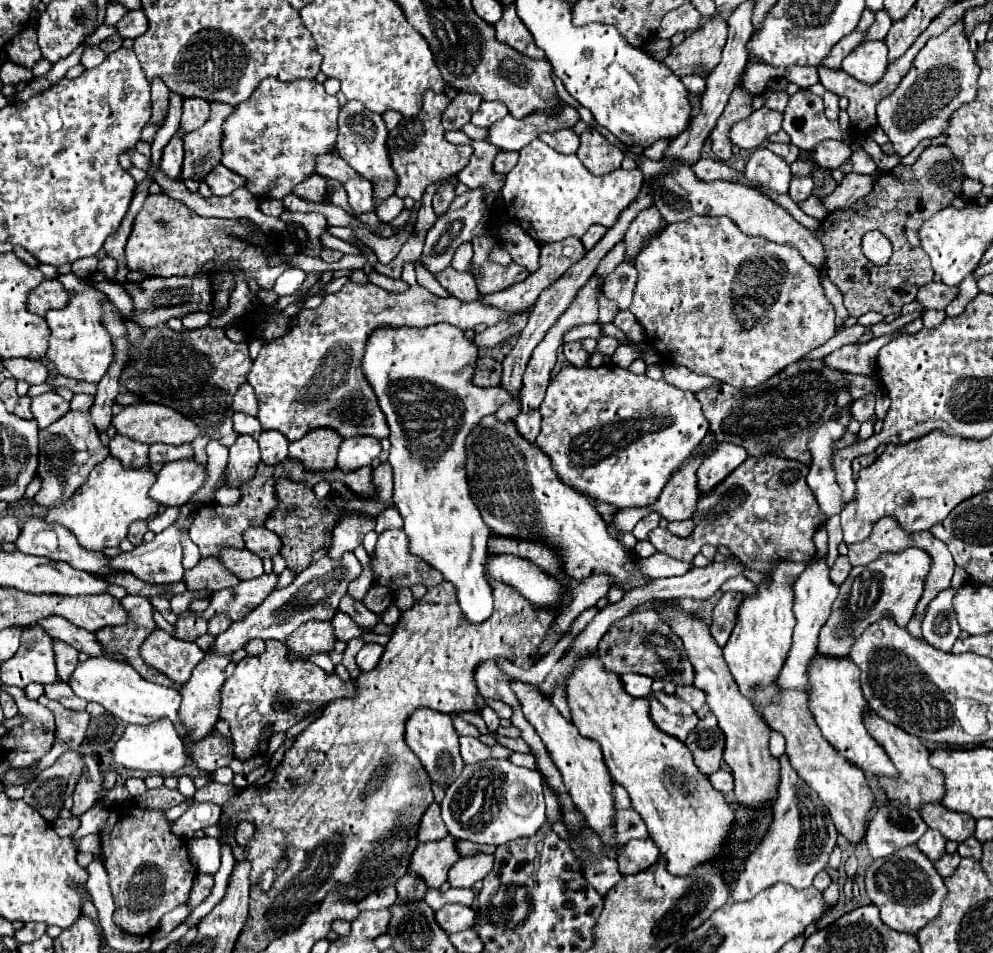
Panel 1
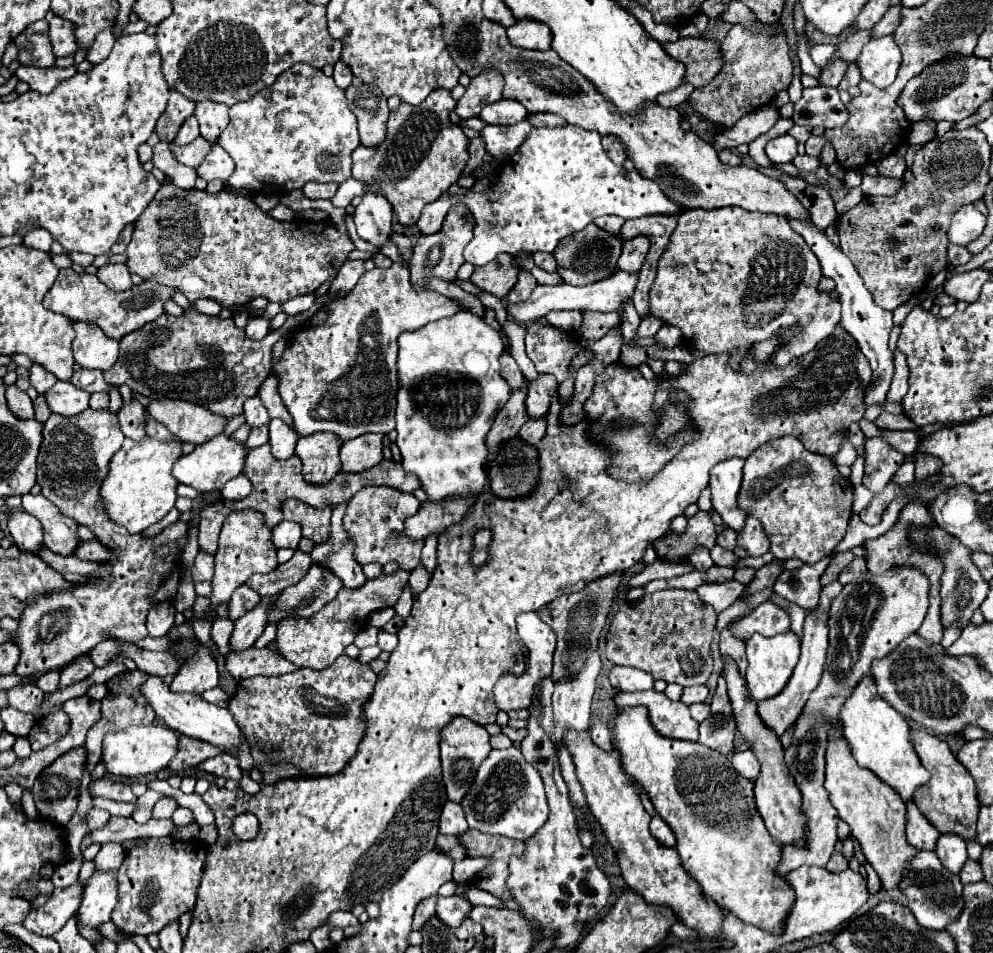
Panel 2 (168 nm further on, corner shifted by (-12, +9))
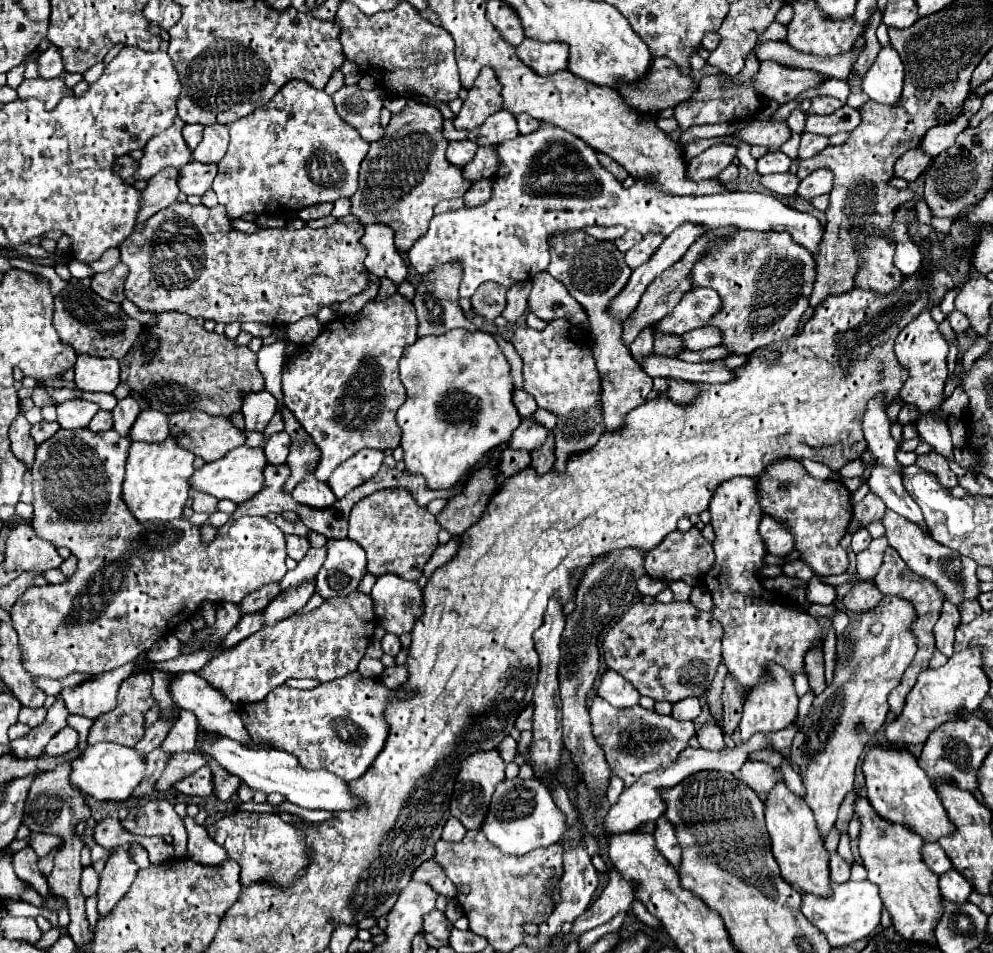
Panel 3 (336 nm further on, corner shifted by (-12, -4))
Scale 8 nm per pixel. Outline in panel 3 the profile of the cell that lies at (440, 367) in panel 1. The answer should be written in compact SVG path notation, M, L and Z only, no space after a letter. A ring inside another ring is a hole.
M449 331L441 337L421 337L415 345L407 347L401 363L399 377L407 389L407 401L397 413L397 423L403 429L401 447L405 449L405 465L413 473L421 473L433 489L453 489L461 477L483 457L489 449L511 439L521 423L513 405L513 379L511 367L493 339L483 331Z

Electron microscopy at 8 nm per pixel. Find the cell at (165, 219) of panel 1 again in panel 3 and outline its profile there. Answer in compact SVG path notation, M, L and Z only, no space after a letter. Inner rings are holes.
M173 203L145 223L139 223L133 235L119 245L121 261L129 267L125 297L135 303L139 311L181 311L215 323L257 321L269 327L289 325L307 315L315 315L321 307L343 303L369 287L369 273L363 265L367 249L361 245L361 237L361 223L335 223L321 229L303 227L297 231L261 229L247 235L231 229L221 205L209 209L203 205Z

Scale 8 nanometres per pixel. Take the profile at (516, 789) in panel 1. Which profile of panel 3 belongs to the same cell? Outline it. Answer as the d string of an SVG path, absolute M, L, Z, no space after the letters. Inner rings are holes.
M505 779L499 783L489 815L481 827L491 843L509 855L525 855L537 847L559 843L567 831L565 813L553 803L547 787L537 779Z

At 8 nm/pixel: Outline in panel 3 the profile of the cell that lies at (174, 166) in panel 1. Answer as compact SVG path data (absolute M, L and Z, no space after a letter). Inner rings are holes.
M185 125L185 129L183 129L183 137L185 137L185 141L187 141L187 145L189 145L189 149L193 151L197 145L199 145L199 141L203 139L203 129L205 127L201 127L201 125Z

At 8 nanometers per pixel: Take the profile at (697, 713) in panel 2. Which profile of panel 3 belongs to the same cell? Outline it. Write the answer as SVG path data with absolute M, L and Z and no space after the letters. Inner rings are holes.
M715 723L701 727L697 731L697 739L699 739L701 747L707 749L707 751L721 751L721 749L725 749L723 733L721 733L721 729Z

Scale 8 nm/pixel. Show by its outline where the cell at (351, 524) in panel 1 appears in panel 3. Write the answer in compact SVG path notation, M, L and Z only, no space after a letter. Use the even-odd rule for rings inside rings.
M391 487L375 491L357 503L349 515L349 539L357 541L367 553L367 569L373 575L395 573L403 579L417 581L423 575L425 563L431 559L437 549L437 533L441 525L435 515L425 507L419 507L413 501L413 495L407 487Z

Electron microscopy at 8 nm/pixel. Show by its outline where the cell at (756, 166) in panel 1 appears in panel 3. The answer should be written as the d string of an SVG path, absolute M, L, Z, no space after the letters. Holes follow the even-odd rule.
M781 151L767 153L761 159L757 159L757 171L759 171L759 175L787 173L789 171L789 165L791 165L791 159L785 153L781 153Z

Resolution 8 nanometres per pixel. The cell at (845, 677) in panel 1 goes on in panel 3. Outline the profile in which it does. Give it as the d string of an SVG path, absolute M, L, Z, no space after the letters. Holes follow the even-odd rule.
M873 747L863 761L867 799L875 813L889 823L903 825L921 835L925 843L937 843L941 837L951 835L955 825L949 821L947 811L931 785L925 771L917 765L909 751L891 751L891 747Z

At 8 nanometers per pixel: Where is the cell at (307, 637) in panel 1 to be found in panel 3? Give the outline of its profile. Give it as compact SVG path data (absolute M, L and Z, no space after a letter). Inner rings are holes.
M353 591L347 597L327 599L321 607L309 613L291 615L273 627L263 627L241 643L215 655L201 671L197 671L197 675L219 689L235 705L261 701L271 689L283 685L287 679L307 677L317 679L319 683L329 683L349 671L357 671L357 665L373 639L375 625L377 619L373 615L371 597Z

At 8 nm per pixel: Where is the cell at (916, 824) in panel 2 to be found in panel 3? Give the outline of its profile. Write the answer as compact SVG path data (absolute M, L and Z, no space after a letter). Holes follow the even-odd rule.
M925 843L923 845L923 859L925 859L925 863L929 865L929 869L933 871L933 873L937 873L937 875L943 875L943 873L947 873L947 871L951 871L951 863L949 863L949 857L945 855L945 851L941 849L941 845L939 843Z

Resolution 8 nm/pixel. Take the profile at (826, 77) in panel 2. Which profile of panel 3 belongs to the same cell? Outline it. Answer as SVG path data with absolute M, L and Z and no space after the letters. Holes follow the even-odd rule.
M815 97L807 115L831 115L837 109L841 109L843 105L845 103L841 103L839 99L833 99L833 97Z

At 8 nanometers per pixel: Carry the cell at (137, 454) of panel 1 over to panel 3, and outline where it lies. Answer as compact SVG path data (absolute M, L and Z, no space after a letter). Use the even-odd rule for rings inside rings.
M129 395L125 399L119 399L117 407L111 413L113 413L113 429L119 435L127 435L129 427L135 423L137 415L141 413L141 409L139 409L139 403L135 401L135 397Z

